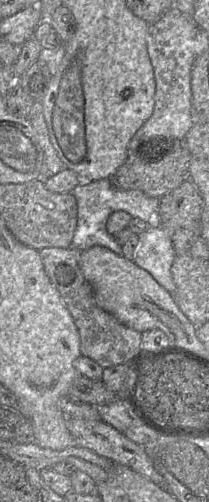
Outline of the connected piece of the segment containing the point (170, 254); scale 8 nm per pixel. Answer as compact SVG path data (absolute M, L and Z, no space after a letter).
M149 226L139 235L133 261L173 294L176 286L172 278L171 267L175 256L171 235L161 226Z

